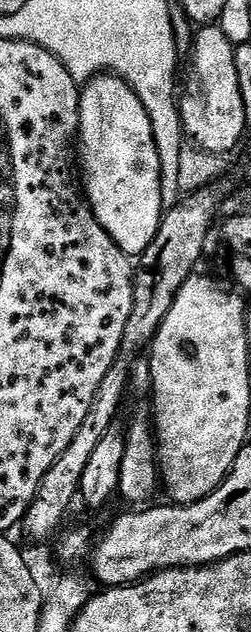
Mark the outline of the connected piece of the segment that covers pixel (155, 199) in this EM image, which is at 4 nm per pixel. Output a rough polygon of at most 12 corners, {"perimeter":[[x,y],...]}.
{"perimeter":[[122,78],[79,95],[78,168],[131,258],[164,213],[147,109]]}

